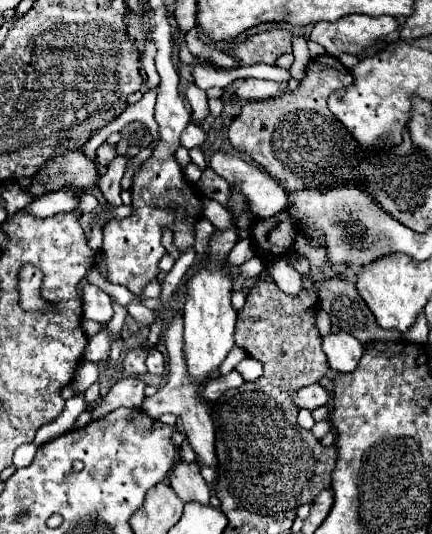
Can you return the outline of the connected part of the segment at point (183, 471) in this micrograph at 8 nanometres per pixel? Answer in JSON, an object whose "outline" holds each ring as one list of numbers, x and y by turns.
{"outline":[[177,463,173,467,173,471,169,473,169,483,183,503,197,501,197,503,209,505,211,489,205,483,205,479,201,477,201,471,199,471,197,463,189,463,189,465]]}

